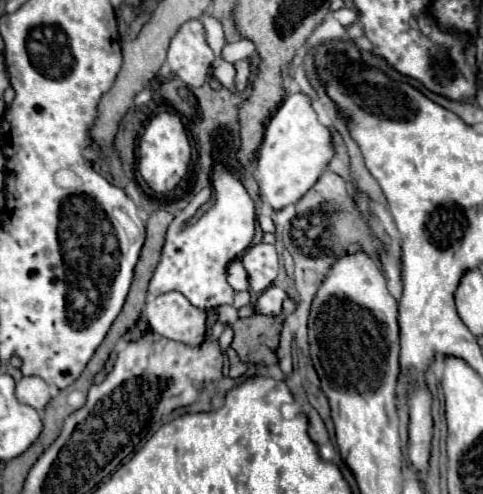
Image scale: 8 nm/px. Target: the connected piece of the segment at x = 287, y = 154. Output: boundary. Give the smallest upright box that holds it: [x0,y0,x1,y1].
[257,92,335,210]

